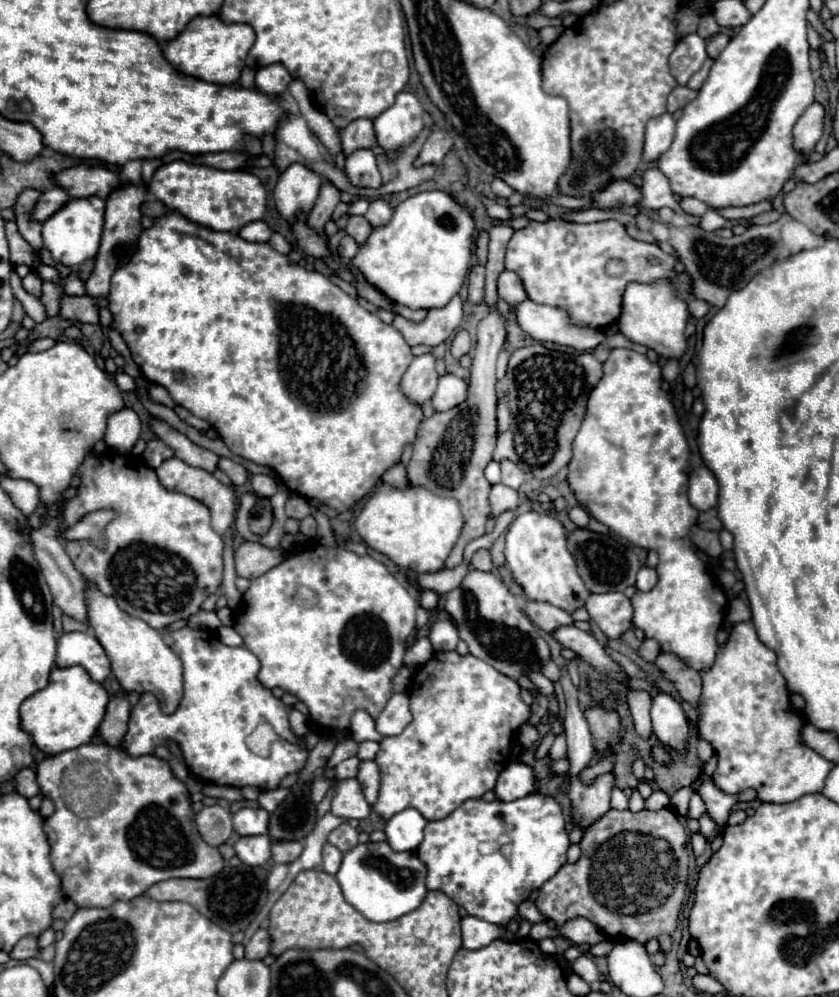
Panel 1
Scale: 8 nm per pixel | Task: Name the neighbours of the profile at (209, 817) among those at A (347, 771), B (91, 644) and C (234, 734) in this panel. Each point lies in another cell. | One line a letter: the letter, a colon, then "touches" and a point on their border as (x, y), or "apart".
A: apart
B: apart
C: apart

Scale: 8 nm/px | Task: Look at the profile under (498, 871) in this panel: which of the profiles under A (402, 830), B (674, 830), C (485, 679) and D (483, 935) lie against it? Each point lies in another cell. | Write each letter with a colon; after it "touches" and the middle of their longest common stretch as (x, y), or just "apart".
A: touches (423, 837)
B: touches (552, 875)
C: touches (454, 809)
D: touches (487, 920)

